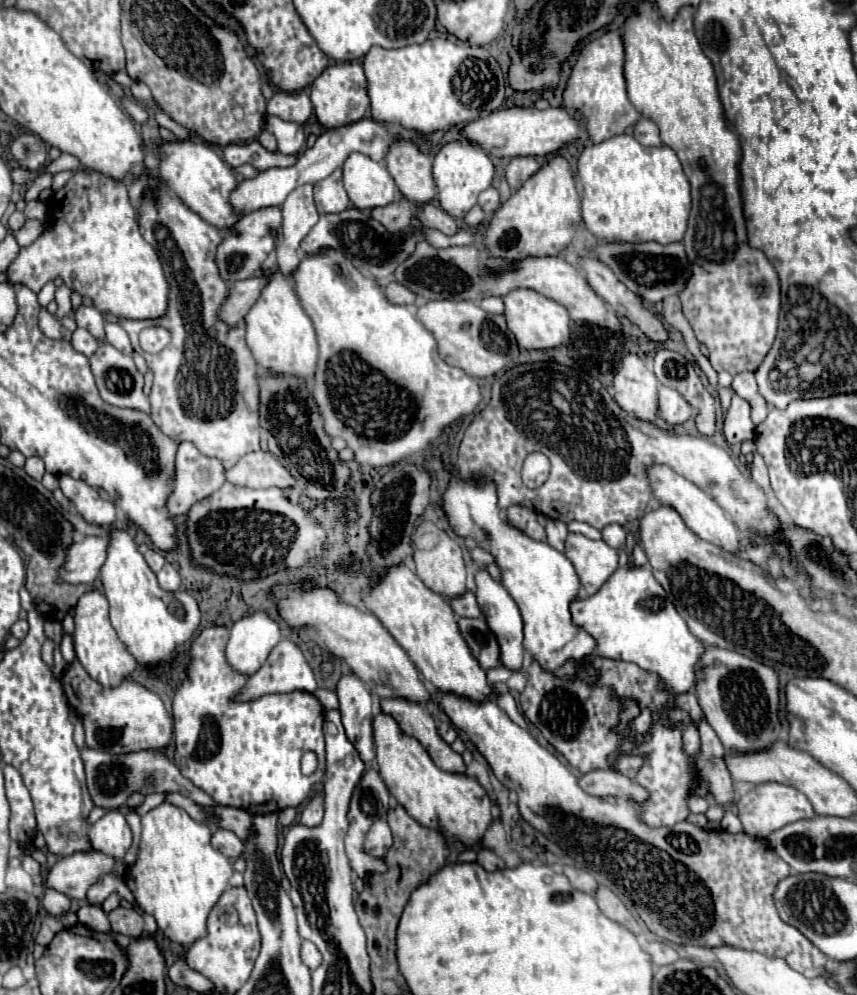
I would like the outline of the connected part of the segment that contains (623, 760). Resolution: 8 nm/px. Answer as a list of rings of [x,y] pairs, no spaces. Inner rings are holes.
[[[623,755],[623,757],[619,757],[619,761],[617,761],[617,769],[619,769],[619,773],[623,773],[625,777],[635,777],[635,773],[639,771],[639,765],[643,765],[643,759],[641,757],[631,757],[631,755]]]

